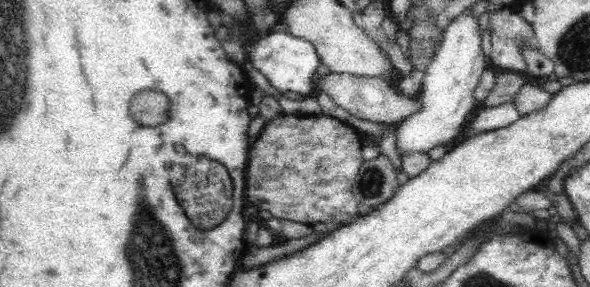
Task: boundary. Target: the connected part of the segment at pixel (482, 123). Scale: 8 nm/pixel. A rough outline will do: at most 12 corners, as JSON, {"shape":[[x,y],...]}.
{"shape":[[513,103],[479,109],[467,133],[481,135],[520,119]]}

